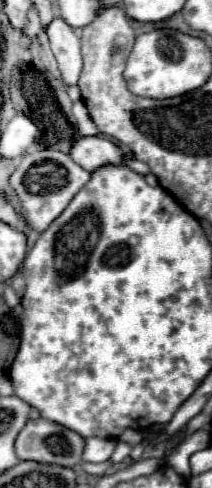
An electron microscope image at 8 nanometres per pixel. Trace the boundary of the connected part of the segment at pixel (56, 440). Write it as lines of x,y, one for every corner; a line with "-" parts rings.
44,418
28,420
16,438
16,456
44,464
76,466
82,460
84,438

